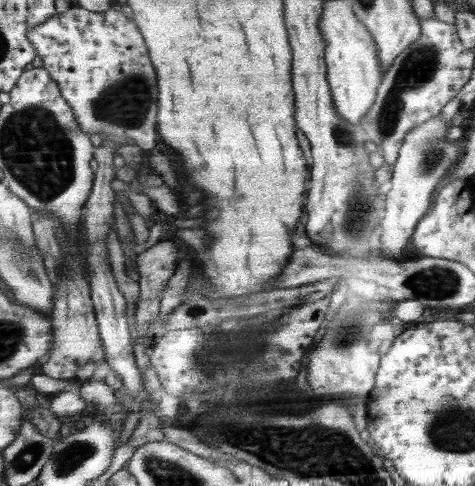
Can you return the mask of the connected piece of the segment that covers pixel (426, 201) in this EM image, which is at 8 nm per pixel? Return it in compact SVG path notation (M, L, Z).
M439 114L407 133L399 149L398 161L391 169L392 178L386 186L386 216L379 226L383 232L380 238L381 256L394 261L406 260L406 246L410 236L415 234L414 228L430 208L436 184L442 180L446 170L458 162L458 158L458 141L452 144L446 142L446 122L442 122Z

